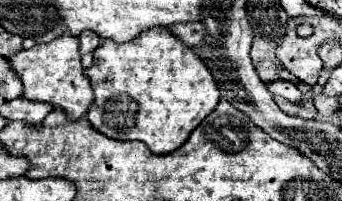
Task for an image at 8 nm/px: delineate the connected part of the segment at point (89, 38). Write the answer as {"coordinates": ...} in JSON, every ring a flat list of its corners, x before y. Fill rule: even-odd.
{"coordinates":[[84,31,78,39,80,39,80,53,90,53,100,45,100,37,92,31]]}

